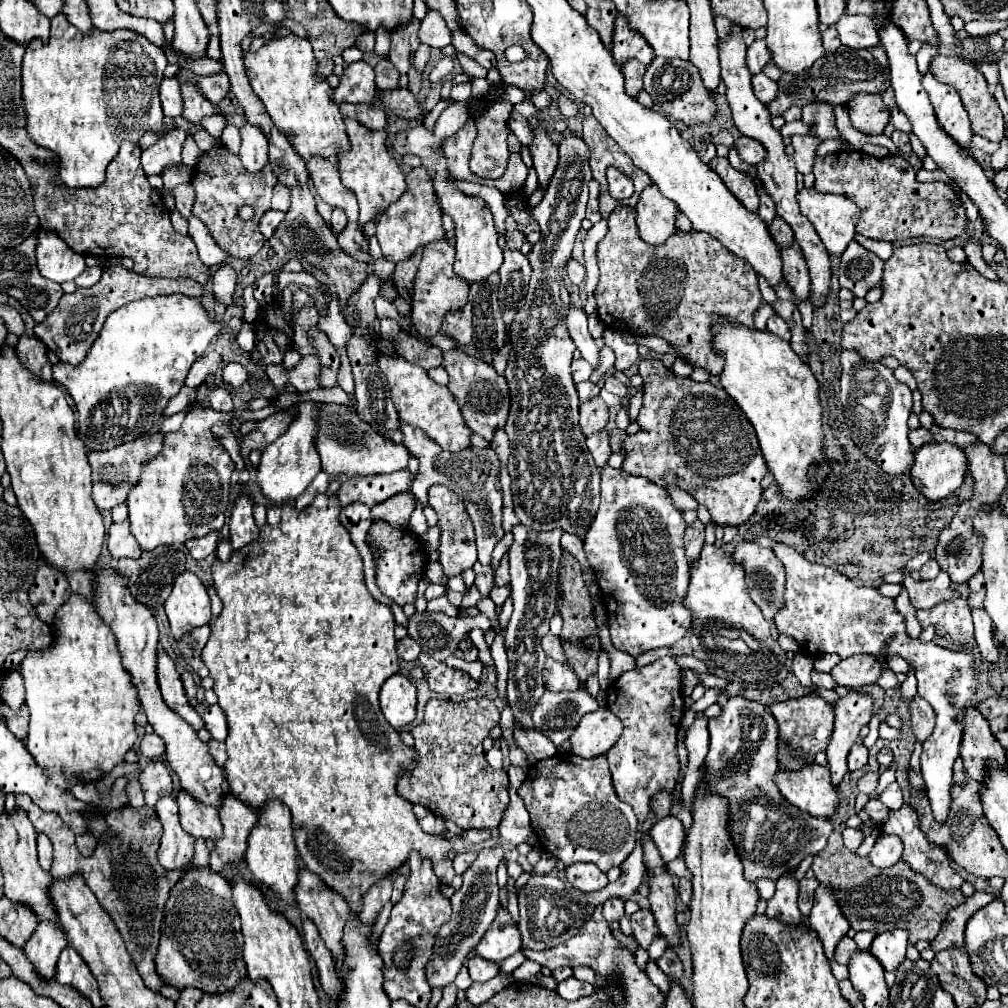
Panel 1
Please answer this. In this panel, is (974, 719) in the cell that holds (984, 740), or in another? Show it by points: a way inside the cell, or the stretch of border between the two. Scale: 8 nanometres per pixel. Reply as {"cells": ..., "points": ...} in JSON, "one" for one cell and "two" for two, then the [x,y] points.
{"cells":"one","points":[[984,728]]}

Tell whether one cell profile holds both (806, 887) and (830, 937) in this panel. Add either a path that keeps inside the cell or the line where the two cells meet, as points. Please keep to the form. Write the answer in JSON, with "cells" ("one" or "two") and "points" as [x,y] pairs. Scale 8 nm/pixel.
{"cells":"two","points":[[805,919],[809,917],[809,914],[813,909],[814,893],[815,890],[820,886],[820,883]]}

